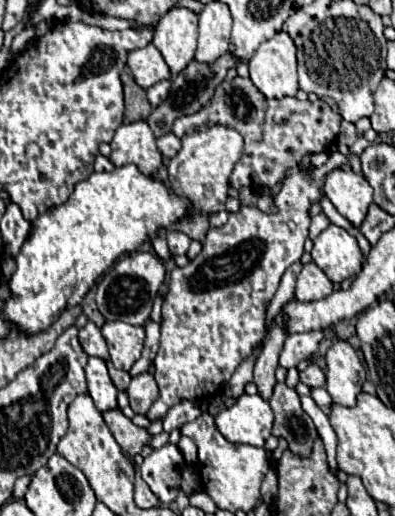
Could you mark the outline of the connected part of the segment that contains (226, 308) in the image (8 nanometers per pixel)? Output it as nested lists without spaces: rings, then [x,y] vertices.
[[[336,151],[330,154],[327,162],[322,165],[321,168],[313,168],[311,164],[307,164],[307,166],[297,164],[297,166],[289,168],[289,170],[285,172],[283,180],[281,180],[281,182],[283,182],[281,190],[273,196],[275,212],[269,214],[269,212],[261,212],[261,210],[255,208],[255,206],[241,206],[237,212],[229,214],[229,220],[227,220],[225,226],[221,226],[221,228],[211,228],[211,230],[207,232],[207,238],[205,238],[205,242],[203,242],[203,250],[201,250],[199,256],[195,256],[185,268],[175,268],[175,270],[171,272],[171,286],[169,286],[169,292],[167,292],[167,296],[165,296],[163,310],[161,310],[161,318],[163,318],[163,320],[161,320],[161,344],[159,344],[159,352],[157,352],[155,362],[153,362],[153,364],[155,364],[155,380],[157,380],[157,386],[159,386],[159,398],[153,402],[153,406],[151,406],[149,412],[147,412],[149,422],[163,420],[163,418],[167,416],[169,408],[173,408],[175,404],[179,404],[179,402],[183,402],[183,400],[197,400],[197,398],[203,400],[203,398],[213,398],[215,394],[219,394],[219,392],[223,390],[223,386],[229,382],[229,378],[233,376],[233,372],[237,370],[237,366],[239,366],[243,360],[247,360],[247,358],[253,354],[253,348],[257,348],[257,346],[263,342],[263,338],[265,338],[265,312],[267,312],[267,306],[271,304],[271,300],[273,300],[273,296],[275,296],[275,292],[277,292],[277,286],[279,286],[279,282],[281,282],[283,272],[285,272],[291,264],[295,264],[295,262],[301,260],[303,242],[305,242],[305,238],[309,236],[309,224],[311,224],[311,214],[309,214],[309,210],[311,210],[311,206],[313,206],[315,202],[321,202],[321,196],[323,196],[323,178],[327,176],[327,172],[347,162],[347,158]]]

